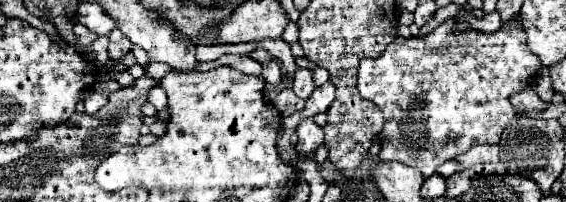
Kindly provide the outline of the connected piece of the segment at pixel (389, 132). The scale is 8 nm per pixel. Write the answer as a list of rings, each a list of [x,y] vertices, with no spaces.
[[[513,16],[493,34],[479,30],[455,30],[459,18],[449,18],[443,24],[435,26],[427,36],[397,36],[379,58],[361,58],[359,62],[359,80],[357,88],[365,100],[375,102],[383,114],[385,124],[381,130],[381,160],[399,160],[407,166],[415,166],[429,178],[443,162],[465,154],[471,146],[477,144],[497,144],[499,134],[507,128],[519,114],[509,102],[513,92],[531,88],[543,64],[527,48],[525,32],[521,18]]]

